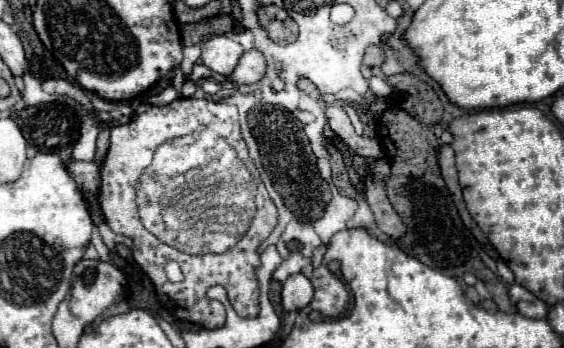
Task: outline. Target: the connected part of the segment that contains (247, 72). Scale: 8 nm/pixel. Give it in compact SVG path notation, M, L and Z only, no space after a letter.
M251 49L241 57L241 63L237 65L237 71L231 73L231 81L243 85L243 83L257 83L263 79L267 69L267 61L261 51Z

